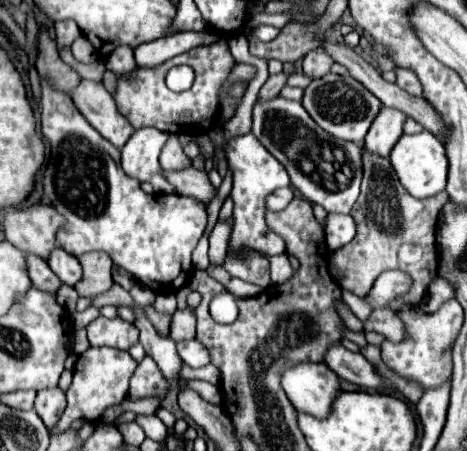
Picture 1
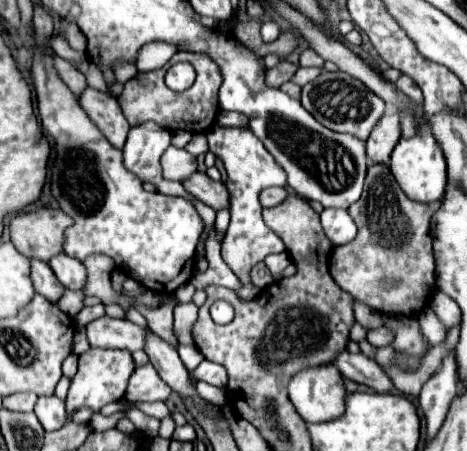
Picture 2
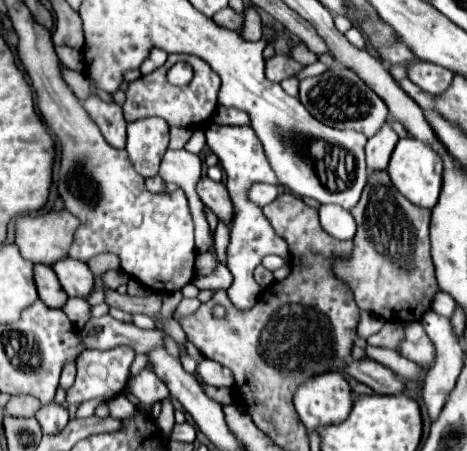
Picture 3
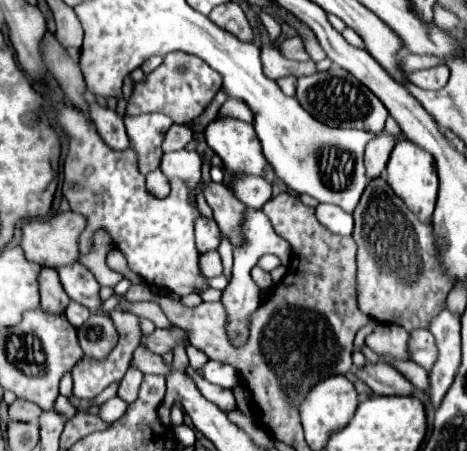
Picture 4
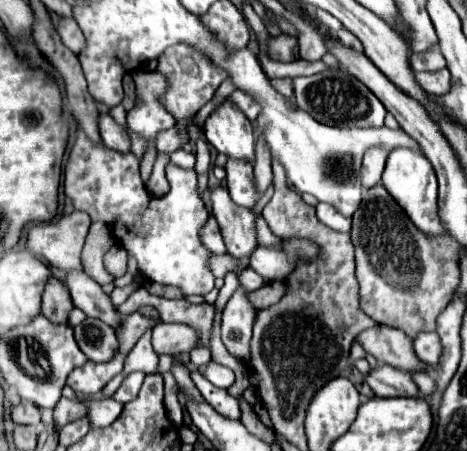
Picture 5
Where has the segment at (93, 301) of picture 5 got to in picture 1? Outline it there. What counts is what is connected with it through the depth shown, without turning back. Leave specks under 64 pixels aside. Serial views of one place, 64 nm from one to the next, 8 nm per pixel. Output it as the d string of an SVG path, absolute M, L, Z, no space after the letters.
M62 248L52 250L52 254L48 258L48 266L68 286L76 286L76 282L82 276L82 268L80 268L78 258L72 256L72 254L68 254L68 252L64 252Z

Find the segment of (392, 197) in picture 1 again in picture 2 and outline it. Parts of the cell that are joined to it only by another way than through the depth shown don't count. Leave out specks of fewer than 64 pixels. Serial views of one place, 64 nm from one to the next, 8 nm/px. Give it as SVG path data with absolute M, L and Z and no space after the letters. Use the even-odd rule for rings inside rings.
M370 166L360 200L348 208L358 226L358 234L352 242L336 246L330 256L330 274L336 284L350 292L358 302L380 314L420 314L418 310L430 304L430 298L436 290L430 218L438 206L440 200L434 204L420 204L410 200L396 184L388 166ZM380 280L392 280L394 286L380 288Z

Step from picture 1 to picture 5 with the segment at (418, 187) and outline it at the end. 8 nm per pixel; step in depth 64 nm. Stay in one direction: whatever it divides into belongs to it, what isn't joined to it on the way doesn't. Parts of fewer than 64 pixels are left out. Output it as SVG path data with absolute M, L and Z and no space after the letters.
M408 148L392 150L388 154L386 168L384 168L384 174L382 174L382 186L388 190L388 194L400 206L404 206L404 212L408 214L412 224L416 224L416 228L420 228L420 232L426 232L428 238L448 234L448 232L444 232L444 224L440 224L440 216L438 216L438 182L436 182L434 168L432 168L432 164L428 162L426 156L422 156L418 152L412 152Z

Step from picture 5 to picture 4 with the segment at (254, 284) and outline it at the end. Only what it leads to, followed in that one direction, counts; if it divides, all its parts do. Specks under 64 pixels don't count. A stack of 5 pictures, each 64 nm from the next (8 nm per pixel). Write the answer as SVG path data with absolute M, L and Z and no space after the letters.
M258 266L252 268L252 280L256 282L256 286L258 286L260 290L272 288L272 278L270 278L270 274L268 274L268 272L262 272Z

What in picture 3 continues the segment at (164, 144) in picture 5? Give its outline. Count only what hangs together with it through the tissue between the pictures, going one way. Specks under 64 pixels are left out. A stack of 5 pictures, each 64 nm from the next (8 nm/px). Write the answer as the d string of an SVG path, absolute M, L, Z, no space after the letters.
M170 128L170 142L168 148L184 148L184 144L190 140L192 128Z

